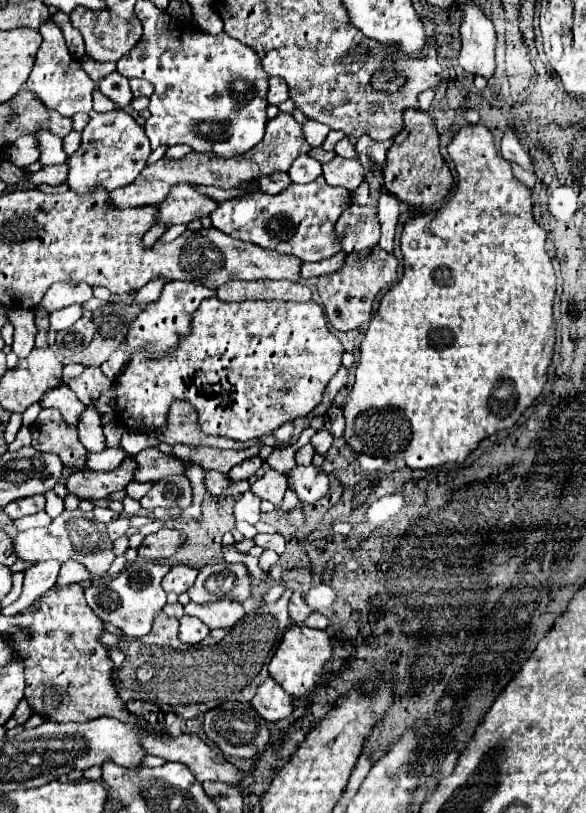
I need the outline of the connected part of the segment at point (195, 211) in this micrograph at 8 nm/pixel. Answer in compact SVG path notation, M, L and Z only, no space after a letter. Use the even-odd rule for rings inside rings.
M176 185L172 187L170 195L158 205L158 221L166 221L168 225L176 223L192 223L200 219L202 215L212 213L216 209L216 201L198 193L196 189L188 185Z

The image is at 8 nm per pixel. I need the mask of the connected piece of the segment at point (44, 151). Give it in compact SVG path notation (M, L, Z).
M38 131L36 137L40 139L40 161L44 165L52 165L52 163L64 163L68 157L62 149L62 139L48 133L48 131Z

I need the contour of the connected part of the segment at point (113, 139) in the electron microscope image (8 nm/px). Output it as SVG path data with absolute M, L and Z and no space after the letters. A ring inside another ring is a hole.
M110 111L110 113L90 113L90 123L86 125L82 133L82 145L80 149L68 159L70 173L68 173L68 185L78 195L90 193L96 187L104 187L106 191L130 185L146 167L150 145L144 129L130 117L126 111Z

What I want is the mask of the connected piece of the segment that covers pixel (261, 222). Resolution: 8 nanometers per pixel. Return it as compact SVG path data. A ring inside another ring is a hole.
M320 175L316 181L306 185L290 183L276 195L250 193L224 201L210 215L210 219L218 231L234 239L250 241L278 253L290 253L300 257L302 261L322 261L340 251L340 241L336 241L334 225L340 213L344 213L350 203L352 201L348 189L332 187Z

